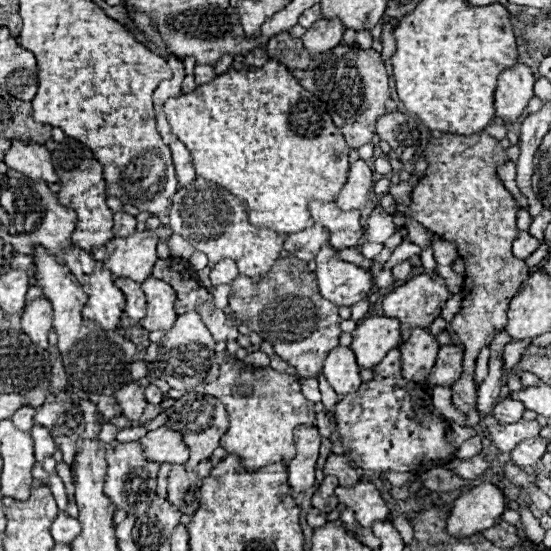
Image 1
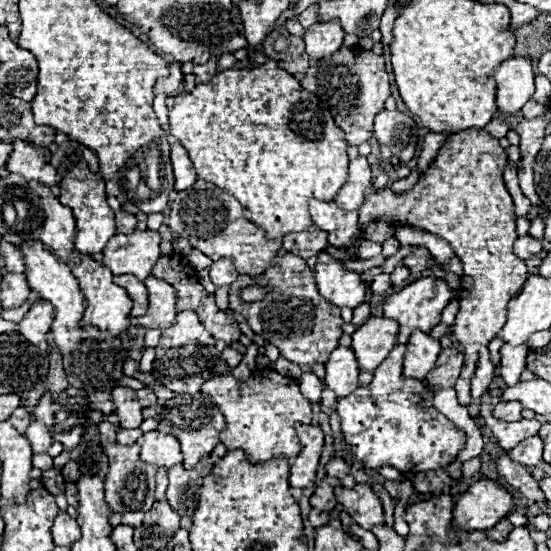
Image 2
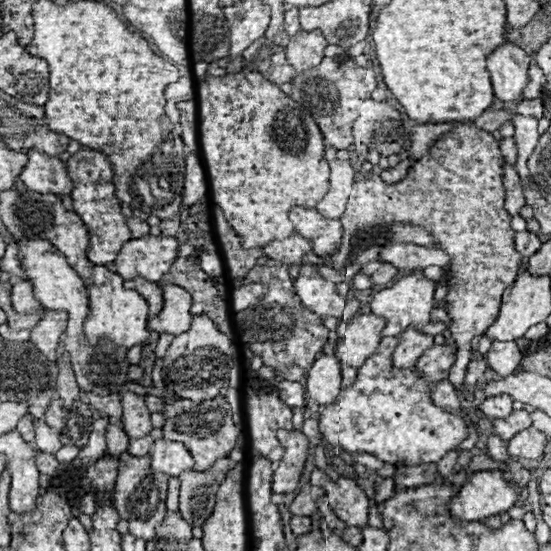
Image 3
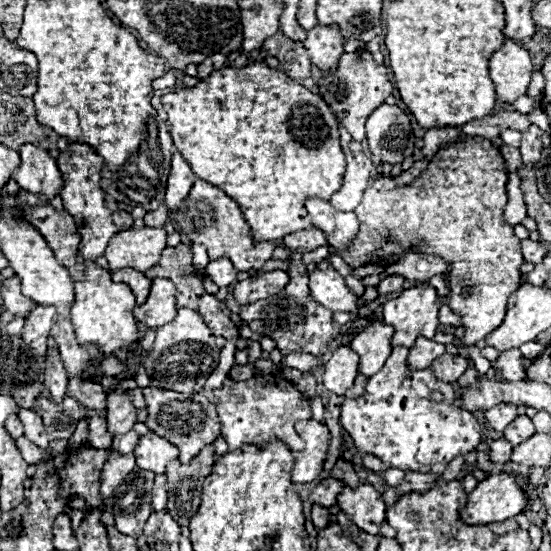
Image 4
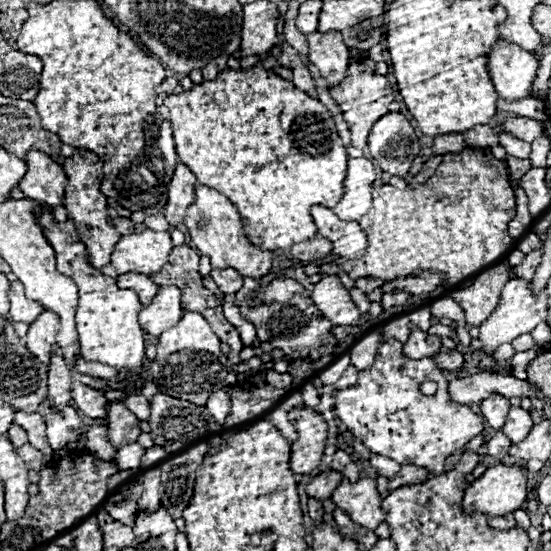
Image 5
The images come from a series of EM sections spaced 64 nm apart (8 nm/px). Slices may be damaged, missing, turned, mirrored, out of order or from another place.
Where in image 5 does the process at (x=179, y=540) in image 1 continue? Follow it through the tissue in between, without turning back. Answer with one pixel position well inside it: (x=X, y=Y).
(x=182, y=545)

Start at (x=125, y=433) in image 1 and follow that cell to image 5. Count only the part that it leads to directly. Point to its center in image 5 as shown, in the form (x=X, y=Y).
(x=128, y=457)

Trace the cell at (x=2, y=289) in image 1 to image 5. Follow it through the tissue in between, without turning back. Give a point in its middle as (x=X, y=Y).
(x=22, y=310)

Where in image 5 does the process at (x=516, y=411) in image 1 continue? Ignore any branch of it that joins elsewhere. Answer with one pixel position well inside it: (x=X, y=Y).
(x=495, y=410)

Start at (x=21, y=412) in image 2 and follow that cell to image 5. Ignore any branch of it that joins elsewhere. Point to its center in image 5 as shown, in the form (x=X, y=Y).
(x=18, y=435)

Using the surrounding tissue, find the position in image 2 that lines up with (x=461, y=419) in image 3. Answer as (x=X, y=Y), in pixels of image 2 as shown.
(x=468, y=426)

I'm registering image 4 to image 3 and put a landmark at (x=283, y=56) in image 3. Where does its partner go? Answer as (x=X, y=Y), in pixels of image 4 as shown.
(x=300, y=48)

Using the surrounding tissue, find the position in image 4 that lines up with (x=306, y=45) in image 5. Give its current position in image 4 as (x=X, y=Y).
(x=303, y=40)

